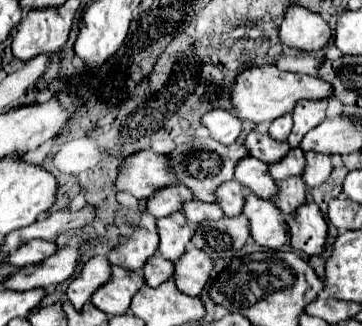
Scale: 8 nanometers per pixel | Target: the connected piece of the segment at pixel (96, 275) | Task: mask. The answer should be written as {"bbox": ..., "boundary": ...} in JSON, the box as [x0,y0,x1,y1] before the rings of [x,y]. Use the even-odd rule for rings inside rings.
{"bbox":[68,256,110,310],"boundary":[[[94,256],[90,258],[84,266],[82,272],[70,282],[68,286],[68,300],[72,302],[72,306],[78,310],[84,306],[84,302],[90,300],[92,292],[102,286],[102,282],[106,282],[106,278],[110,278],[110,262],[106,256]]]}

